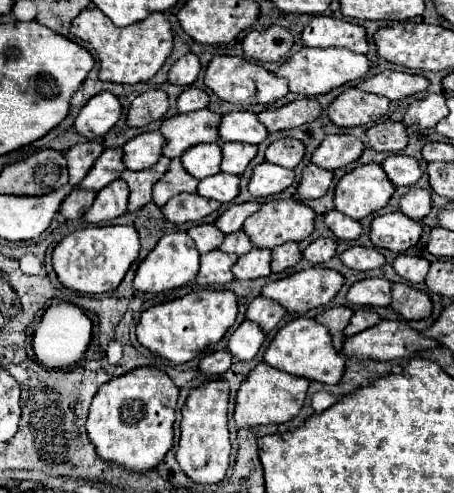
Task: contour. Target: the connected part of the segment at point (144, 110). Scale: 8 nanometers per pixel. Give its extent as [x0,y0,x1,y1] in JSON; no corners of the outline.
[128,90,168,126]

